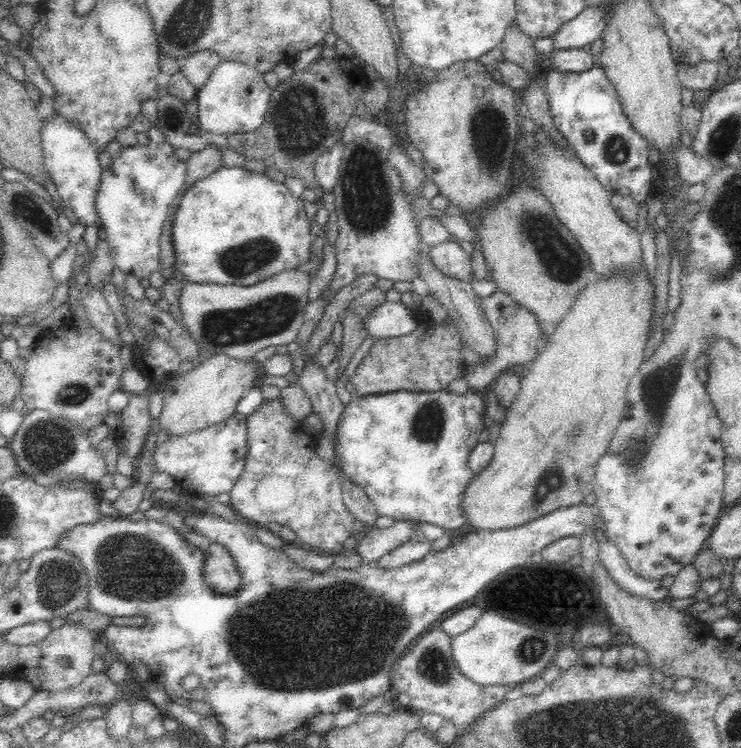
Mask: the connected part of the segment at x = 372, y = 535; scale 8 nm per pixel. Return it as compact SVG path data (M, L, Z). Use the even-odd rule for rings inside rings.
M396 521L390 528L382 529L376 526L365 529L354 547L354 551L361 556L361 564L374 565L393 548L415 538L415 531L420 529L419 523L420 521Z

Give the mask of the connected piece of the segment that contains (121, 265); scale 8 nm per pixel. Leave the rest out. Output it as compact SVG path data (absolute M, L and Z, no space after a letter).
M164 141L150 142L148 145L138 145L120 148L120 154L112 157L111 168L102 170L100 186L96 194L96 216L101 218L101 227L107 234L106 242L112 249L114 264L126 274L134 274L135 278L148 278L159 270L159 240L164 219L171 213L170 205L178 197L187 176L186 163L173 153L173 146Z

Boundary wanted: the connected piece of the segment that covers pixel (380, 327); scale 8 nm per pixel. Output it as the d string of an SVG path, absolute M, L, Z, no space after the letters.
M401 301L384 302L365 318L367 336L380 340L411 334L417 328L420 310L409 310Z

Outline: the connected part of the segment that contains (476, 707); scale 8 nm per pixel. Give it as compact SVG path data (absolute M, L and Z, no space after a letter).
M440 628L432 629L424 636L420 635L418 642L410 646L393 665L390 683L399 692L410 696L408 706L413 711L443 716L448 721L453 721L458 732L467 732L473 726L472 722L480 718L480 714L504 702L508 685L482 686L468 679L458 669L450 644L452 637Z

